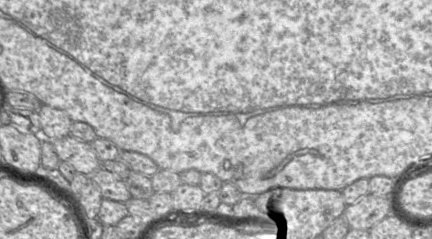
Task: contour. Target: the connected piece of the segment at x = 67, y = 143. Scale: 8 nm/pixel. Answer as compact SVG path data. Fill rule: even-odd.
M71 135L51 141L60 161L70 164L77 173L92 176L102 167L91 143L83 142Z

